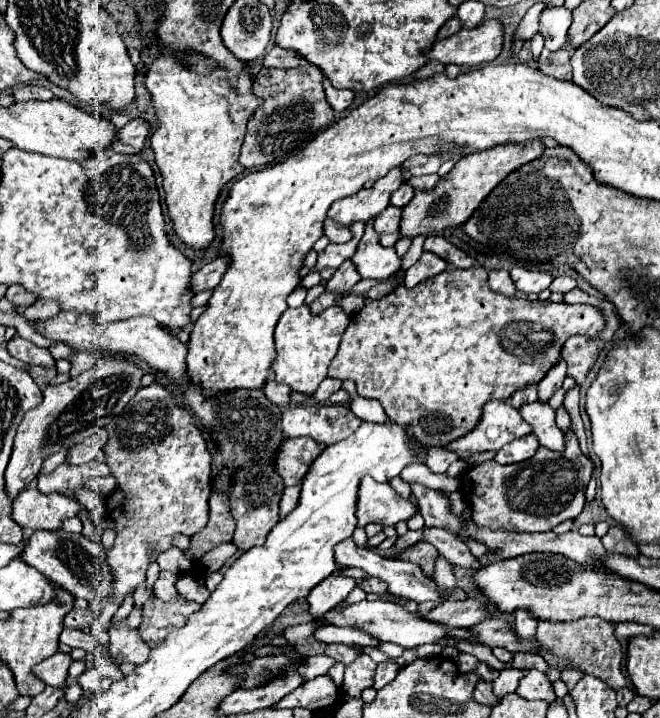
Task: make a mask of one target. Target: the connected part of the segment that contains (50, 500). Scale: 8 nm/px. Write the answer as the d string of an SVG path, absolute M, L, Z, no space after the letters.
M26 488L12 502L12 518L28 530L58 530L64 520L78 516L80 502L64 494L42 494L38 488Z

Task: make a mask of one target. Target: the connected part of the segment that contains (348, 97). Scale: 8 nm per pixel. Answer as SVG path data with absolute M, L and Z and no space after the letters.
M324 80L324 90L326 90L326 100L328 100L328 104L332 106L332 110L336 114L344 112L354 100L354 92L352 90L338 90L332 84L328 84L328 80Z

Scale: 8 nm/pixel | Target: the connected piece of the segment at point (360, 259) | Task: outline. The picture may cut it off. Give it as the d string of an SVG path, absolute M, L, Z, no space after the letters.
M374 220L366 222L364 236L358 244L356 254L352 256L352 262L358 268L362 278L384 280L384 278L390 278L400 268L400 256L396 254L394 248L380 246L378 236L372 228L372 222Z

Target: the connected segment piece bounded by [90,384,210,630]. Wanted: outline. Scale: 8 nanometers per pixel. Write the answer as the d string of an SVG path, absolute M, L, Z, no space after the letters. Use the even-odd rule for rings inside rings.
M160 384L140 388L106 430L108 444L104 456L110 474L116 478L116 490L106 502L116 532L114 546L106 550L114 580L110 598L90 602L90 608L96 612L96 620L104 630L124 598L146 580L148 566L156 562L162 552L172 548L172 540L180 534L192 538L208 524L210 498L210 454L206 442L194 416L186 408L180 408L172 394ZM102 602L104 614L98 616L98 606Z

